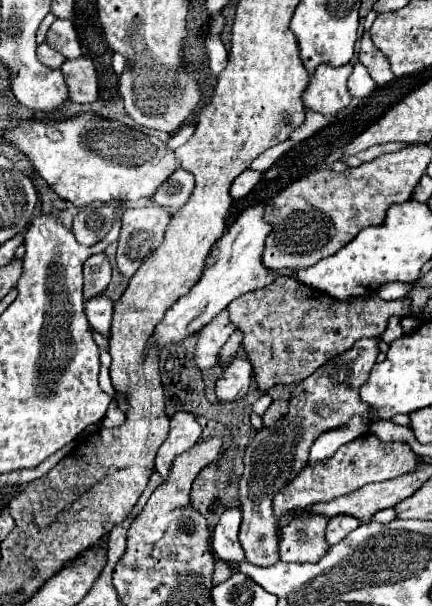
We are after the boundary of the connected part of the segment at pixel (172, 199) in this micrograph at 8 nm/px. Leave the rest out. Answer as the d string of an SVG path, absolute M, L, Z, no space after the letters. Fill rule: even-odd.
M179 168L157 188L157 192L153 194L153 200L155 204L167 210L177 210L189 200L193 192L193 184L195 184L193 176L183 168Z

